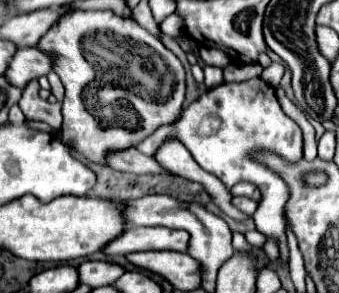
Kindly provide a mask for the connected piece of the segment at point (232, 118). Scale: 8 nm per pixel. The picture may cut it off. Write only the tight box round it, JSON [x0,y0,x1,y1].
[136,77,302,259]

